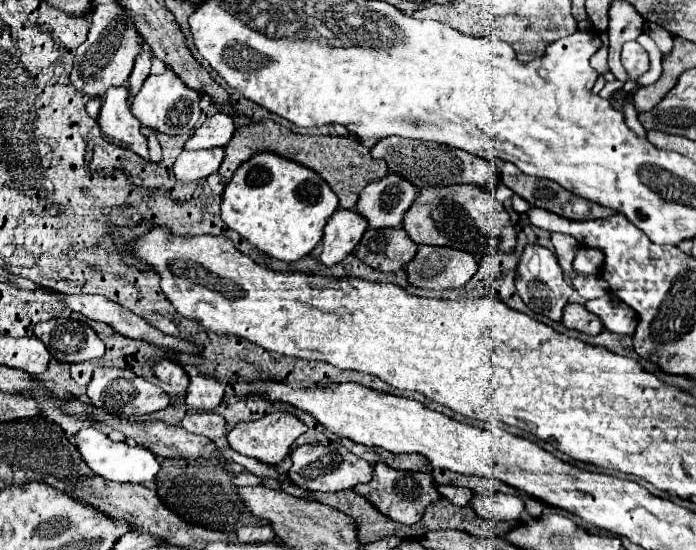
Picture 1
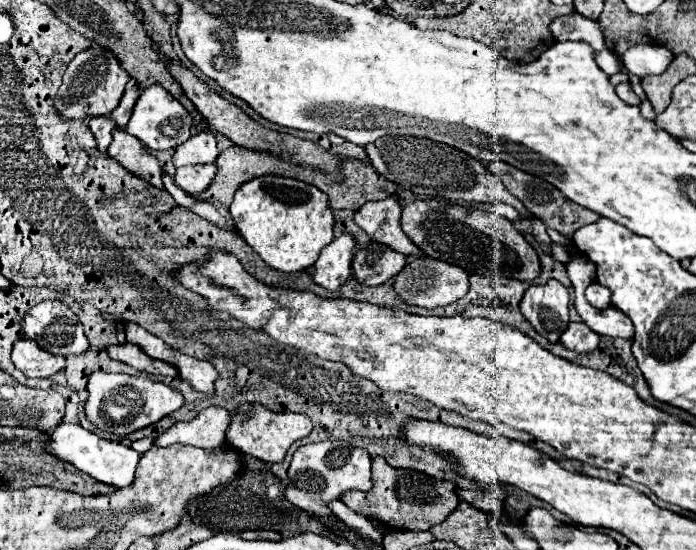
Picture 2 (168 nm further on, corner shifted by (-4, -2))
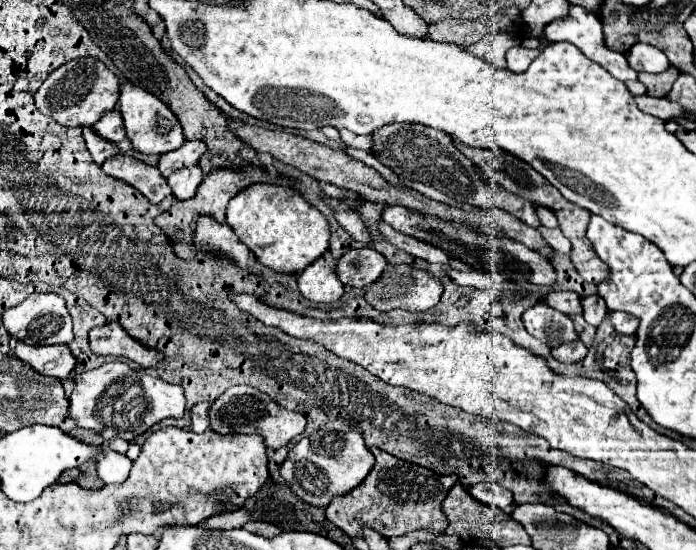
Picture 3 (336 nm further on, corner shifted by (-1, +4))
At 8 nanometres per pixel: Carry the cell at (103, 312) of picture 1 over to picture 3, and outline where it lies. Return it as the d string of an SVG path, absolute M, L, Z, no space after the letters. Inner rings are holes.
M111 322L105 326L97 326L89 332L91 352L97 356L115 356L115 358L127 358L137 362L141 368L149 368L159 364L165 356L159 350L153 350L145 346L143 342L129 336L121 324Z

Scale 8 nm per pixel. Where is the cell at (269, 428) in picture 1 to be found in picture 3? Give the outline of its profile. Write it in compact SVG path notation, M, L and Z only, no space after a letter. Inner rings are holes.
M233 386L227 388L209 410L211 428L219 434L259 434L269 450L279 450L289 440L299 436L305 430L305 416L299 412L291 412L273 402L267 394L251 388L251 386Z

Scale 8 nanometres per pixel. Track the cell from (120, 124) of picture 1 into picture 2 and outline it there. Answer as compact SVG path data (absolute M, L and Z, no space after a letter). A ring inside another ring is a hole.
M118 128L112 134L114 140L108 148L108 156L114 158L120 166L124 166L134 176L146 180L156 188L164 188L160 162L148 154L148 150L140 144L140 140L130 136L126 130L118 130Z

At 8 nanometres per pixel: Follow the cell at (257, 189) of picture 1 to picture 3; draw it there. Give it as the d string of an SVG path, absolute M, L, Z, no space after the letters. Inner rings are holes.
M251 184L243 188L227 206L227 224L257 260L275 272L297 274L329 248L331 230L327 218L293 186Z

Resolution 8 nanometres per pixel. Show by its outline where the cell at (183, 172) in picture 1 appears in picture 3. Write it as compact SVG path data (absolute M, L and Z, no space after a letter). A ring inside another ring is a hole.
M191 166L191 168L181 168L181 170L175 170L173 174L169 174L167 178L167 184L171 186L173 194L179 198L179 200L187 200L195 194L197 186L201 184L203 180L203 170L201 166Z

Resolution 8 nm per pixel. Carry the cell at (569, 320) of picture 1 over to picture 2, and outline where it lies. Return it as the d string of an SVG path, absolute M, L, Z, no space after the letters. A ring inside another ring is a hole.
M576 322L576 324L570 324L568 326L568 330L562 334L560 342L568 350L574 350L578 354L584 354L584 352L592 352L592 350L598 348L600 336L596 332L592 332L584 322Z

